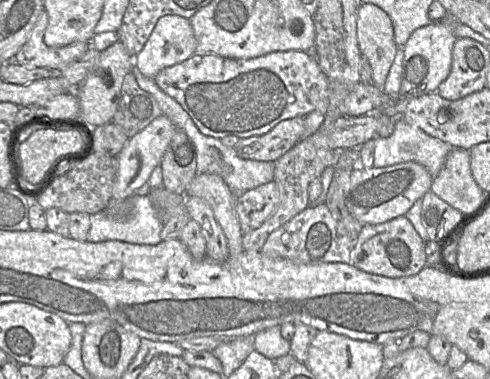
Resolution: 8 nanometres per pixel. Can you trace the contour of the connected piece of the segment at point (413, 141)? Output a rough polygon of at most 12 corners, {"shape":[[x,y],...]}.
{"shape":[[402,117],[373,167],[412,161],[436,177],[452,147]]}

